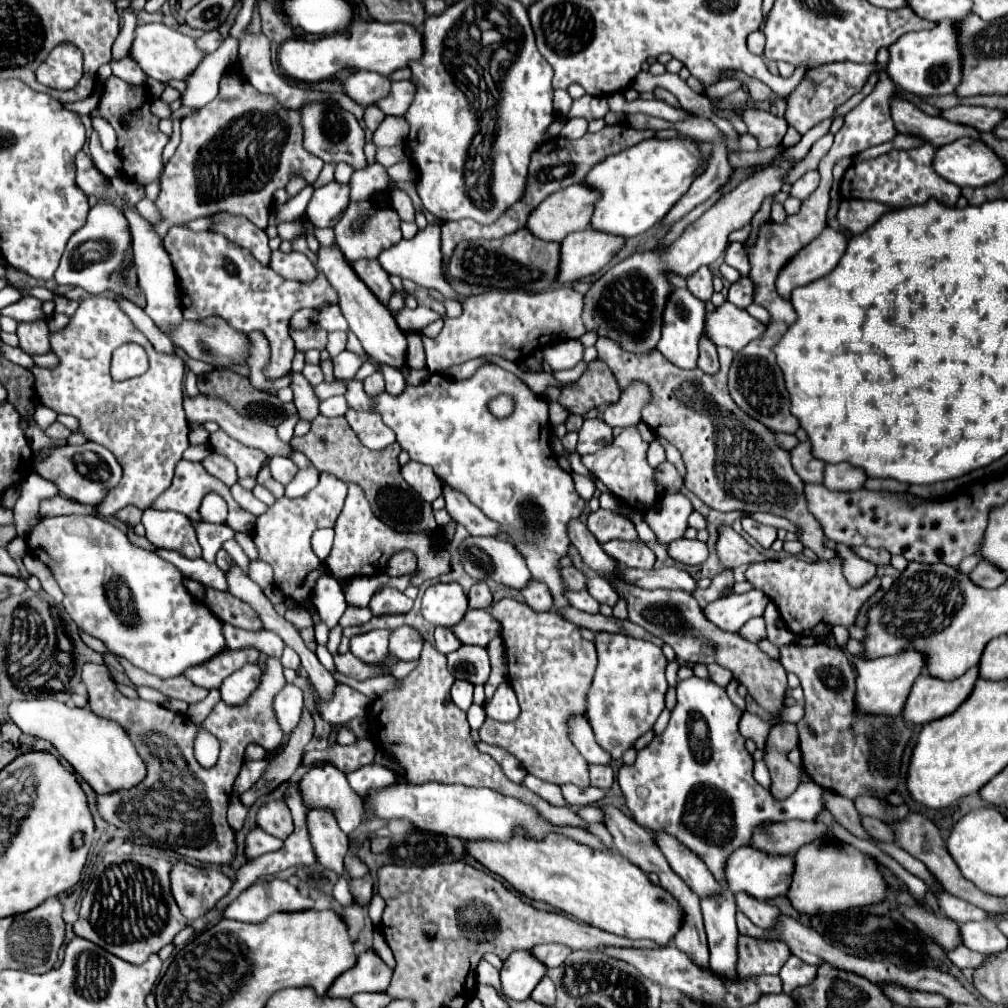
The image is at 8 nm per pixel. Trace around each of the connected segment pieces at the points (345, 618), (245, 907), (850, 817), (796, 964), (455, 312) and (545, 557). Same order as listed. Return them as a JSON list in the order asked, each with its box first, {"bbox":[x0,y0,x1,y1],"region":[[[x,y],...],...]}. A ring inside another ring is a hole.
[{"bbox":[342,607,372,627],"region":[[[348,607],[342,615],[342,627],[348,627],[348,625],[364,625],[368,623],[372,617],[372,613],[368,613],[368,607],[364,609],[356,609],[356,607]]]},{"bbox":[224,879,314,923],"region":[[[274,879],[254,883],[242,891],[240,897],[226,907],[224,917],[244,923],[260,923],[260,915],[266,919],[276,911],[304,911],[312,907],[314,901],[302,897],[292,883]]]},{"bbox":[822,791,868,839],"region":[[[824,791],[822,793],[822,799],[824,799],[824,807],[836,817],[836,821],[846,827],[852,835],[860,837],[860,839],[868,839],[868,833],[862,829],[860,825],[860,813],[856,811],[854,803],[846,797],[840,797],[832,791]]]},{"bbox":[780,957,816,993],"region":[[[790,957],[784,967],[780,969],[780,979],[782,979],[782,993],[790,993],[792,989],[806,985],[808,981],[814,981],[816,977],[816,967],[800,961],[798,957]]]},{"bbox":[430,291,462,317],"region":[[[430,291],[430,295],[446,305],[446,315],[448,315],[448,317],[460,317],[460,315],[462,315],[462,305],[460,305],[460,303],[456,303],[456,301],[448,301],[448,299],[440,297],[438,293],[432,293],[432,291]]]},{"bbox":[346,365,586,613],"region":[[[484,365],[474,377],[466,381],[454,381],[434,373],[424,385],[404,387],[400,395],[390,395],[384,391],[376,397],[370,397],[360,381],[346,383],[348,405],[360,411],[378,413],[382,417],[382,423],[396,433],[396,441],[404,451],[408,451],[412,461],[430,465],[444,483],[462,491],[470,499],[470,503],[474,503],[488,519],[500,525],[496,539],[510,543],[524,557],[532,577],[550,589],[554,597],[554,611],[562,613],[566,607],[570,607],[566,599],[566,585],[560,575],[560,559],[568,555],[570,547],[566,527],[572,519],[578,519],[582,515],[586,501],[576,493],[572,475],[560,469],[556,455],[550,449],[550,423],[546,401],[534,395],[516,375],[504,371],[498,365]],[[502,393],[514,397],[516,409],[510,417],[496,419],[488,411],[488,401]]]}]

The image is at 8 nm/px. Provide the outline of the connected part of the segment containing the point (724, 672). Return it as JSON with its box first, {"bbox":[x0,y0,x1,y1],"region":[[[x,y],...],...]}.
{"bbox":[708,663,732,687],"region":[[[714,663],[714,665],[708,665],[708,673],[710,673],[710,679],[712,679],[716,685],[720,685],[720,687],[726,687],[728,681],[732,679],[732,673],[730,673],[728,669],[716,665],[716,663]]]}

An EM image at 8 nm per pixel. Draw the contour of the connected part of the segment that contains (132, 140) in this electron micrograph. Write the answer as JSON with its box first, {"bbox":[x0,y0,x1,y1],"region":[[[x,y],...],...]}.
{"bbox":[92,77,168,185],"region":[[[110,77],[106,83],[106,93],[100,101],[100,105],[92,111],[92,117],[104,117],[112,123],[116,135],[118,135],[118,155],[124,163],[124,173],[128,179],[134,179],[134,181],[140,181],[142,185],[148,185],[152,183],[160,169],[162,169],[162,149],[164,145],[168,143],[168,137],[158,129],[158,117],[154,117],[150,113],[150,95],[148,95],[148,89],[146,87],[136,87],[136,91],[130,87],[130,85],[124,85],[124,81],[120,81],[118,77]]]}

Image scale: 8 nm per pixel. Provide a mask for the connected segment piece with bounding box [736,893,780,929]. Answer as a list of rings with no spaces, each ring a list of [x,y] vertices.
[[[736,893],[736,905],[738,909],[748,915],[748,919],[764,929],[772,929],[776,925],[776,917],[780,915],[778,907],[766,903],[766,901],[758,901],[754,897],[748,897],[746,893]]]

